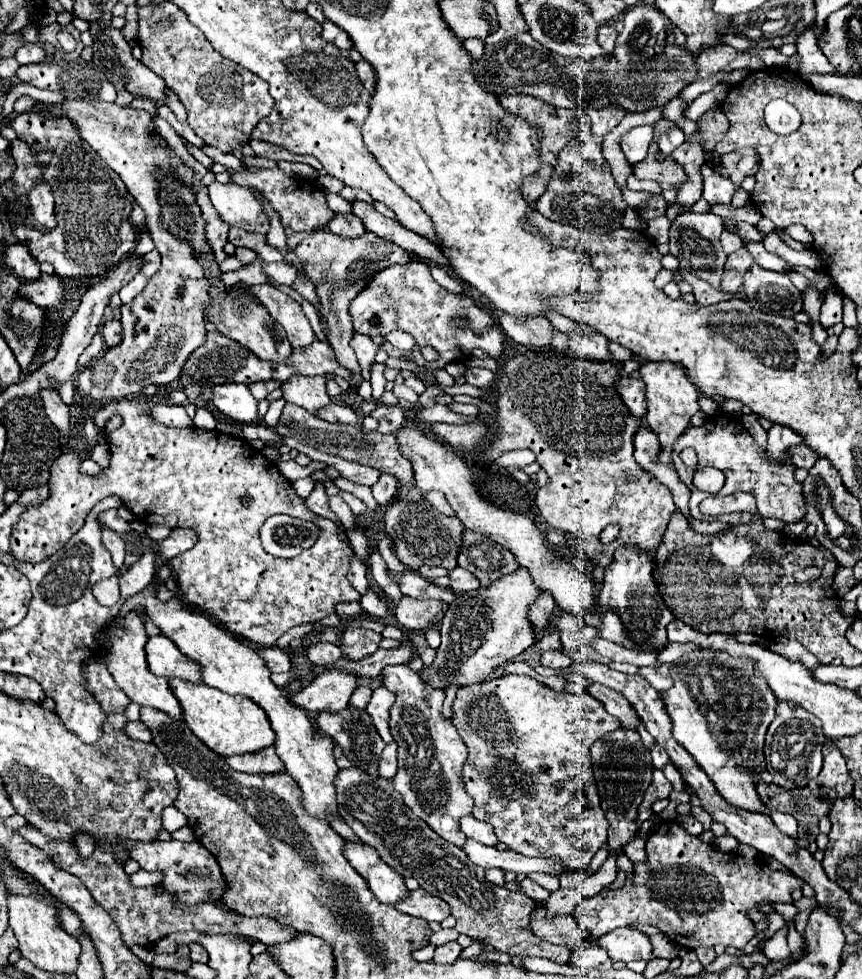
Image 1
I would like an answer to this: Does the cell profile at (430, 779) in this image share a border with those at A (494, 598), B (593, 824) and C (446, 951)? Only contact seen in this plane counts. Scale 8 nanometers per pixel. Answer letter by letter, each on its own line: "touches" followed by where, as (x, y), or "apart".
A: touches (428, 684)
B: touches (463, 765)
C: apart

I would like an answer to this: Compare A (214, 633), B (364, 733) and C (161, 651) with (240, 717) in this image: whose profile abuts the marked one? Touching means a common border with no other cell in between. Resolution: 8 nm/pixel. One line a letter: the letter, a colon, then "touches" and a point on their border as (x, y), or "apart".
A: touches (251, 700)
B: apart
C: touches (185, 679)

